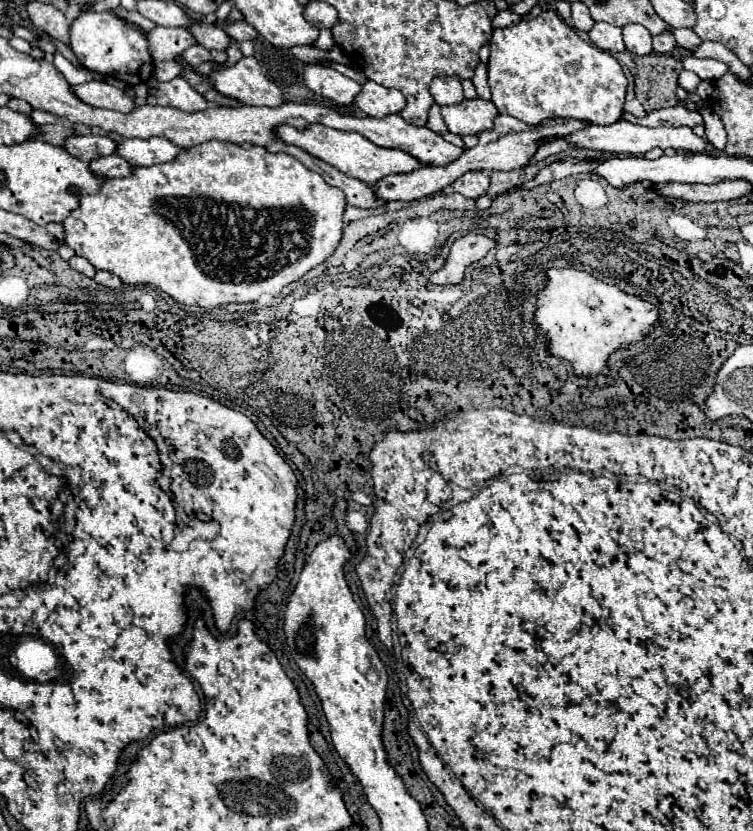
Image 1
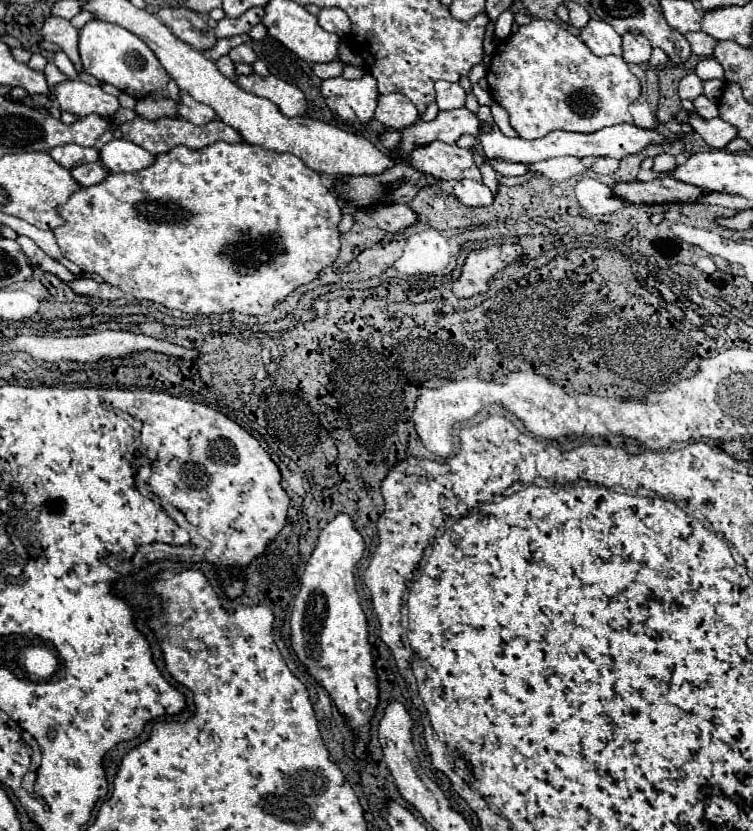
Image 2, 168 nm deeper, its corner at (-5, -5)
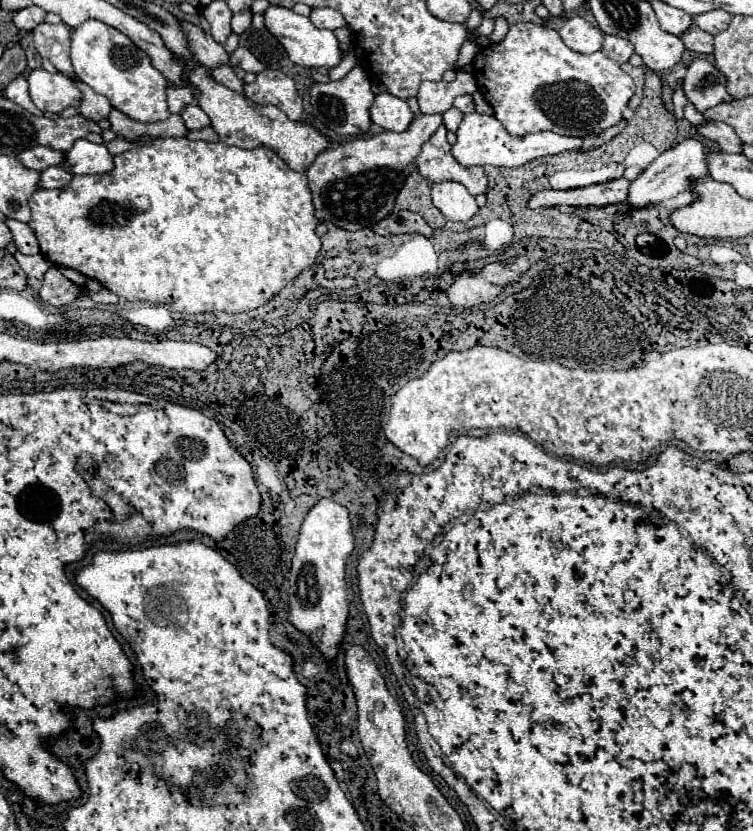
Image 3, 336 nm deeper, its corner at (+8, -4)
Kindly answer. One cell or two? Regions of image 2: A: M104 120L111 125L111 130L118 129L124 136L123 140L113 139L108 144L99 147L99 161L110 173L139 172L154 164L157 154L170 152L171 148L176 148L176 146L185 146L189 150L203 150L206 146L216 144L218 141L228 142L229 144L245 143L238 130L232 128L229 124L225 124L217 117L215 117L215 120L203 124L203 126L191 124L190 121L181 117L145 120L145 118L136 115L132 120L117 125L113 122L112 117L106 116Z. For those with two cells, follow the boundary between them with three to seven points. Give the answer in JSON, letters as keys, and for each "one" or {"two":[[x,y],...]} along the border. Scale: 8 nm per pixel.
{"A":{"two":[[124,139],[129,139],[141,145],[155,155]]}}

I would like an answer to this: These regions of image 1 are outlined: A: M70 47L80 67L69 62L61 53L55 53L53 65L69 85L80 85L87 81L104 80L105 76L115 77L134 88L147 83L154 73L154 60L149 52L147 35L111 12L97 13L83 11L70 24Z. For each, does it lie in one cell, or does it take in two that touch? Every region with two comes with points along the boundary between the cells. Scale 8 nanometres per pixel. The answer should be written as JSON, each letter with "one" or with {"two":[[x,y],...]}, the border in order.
{"A":{"two":[[79,67],[87,68],[104,77]]}}

